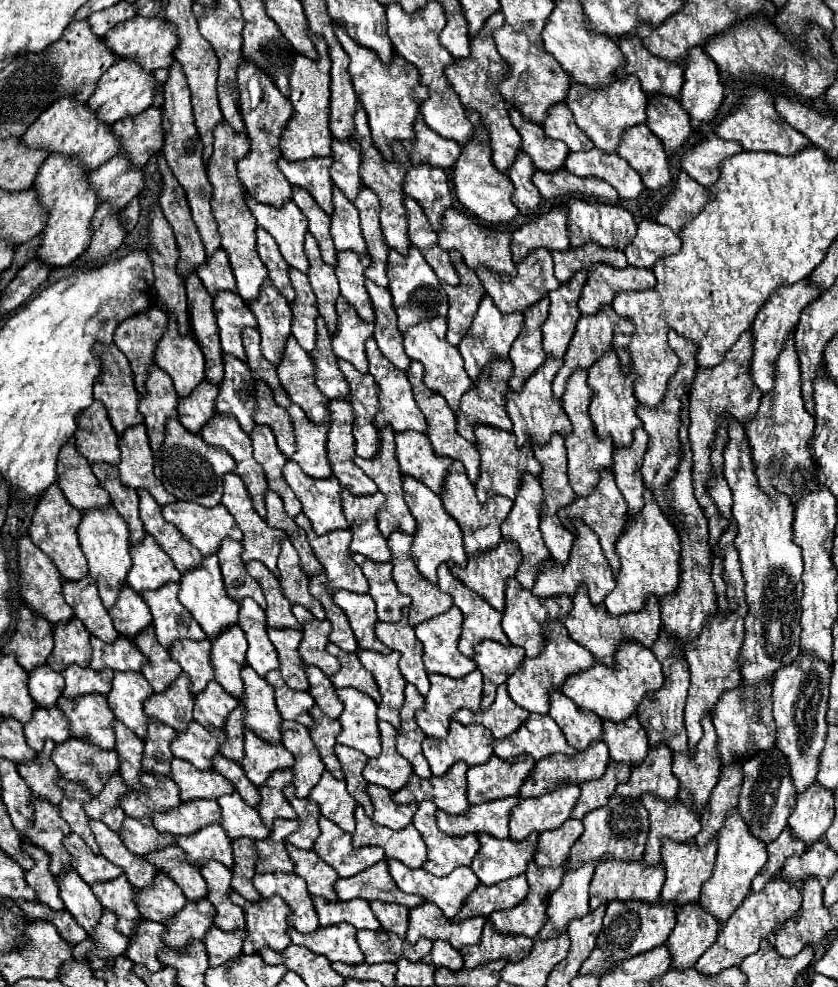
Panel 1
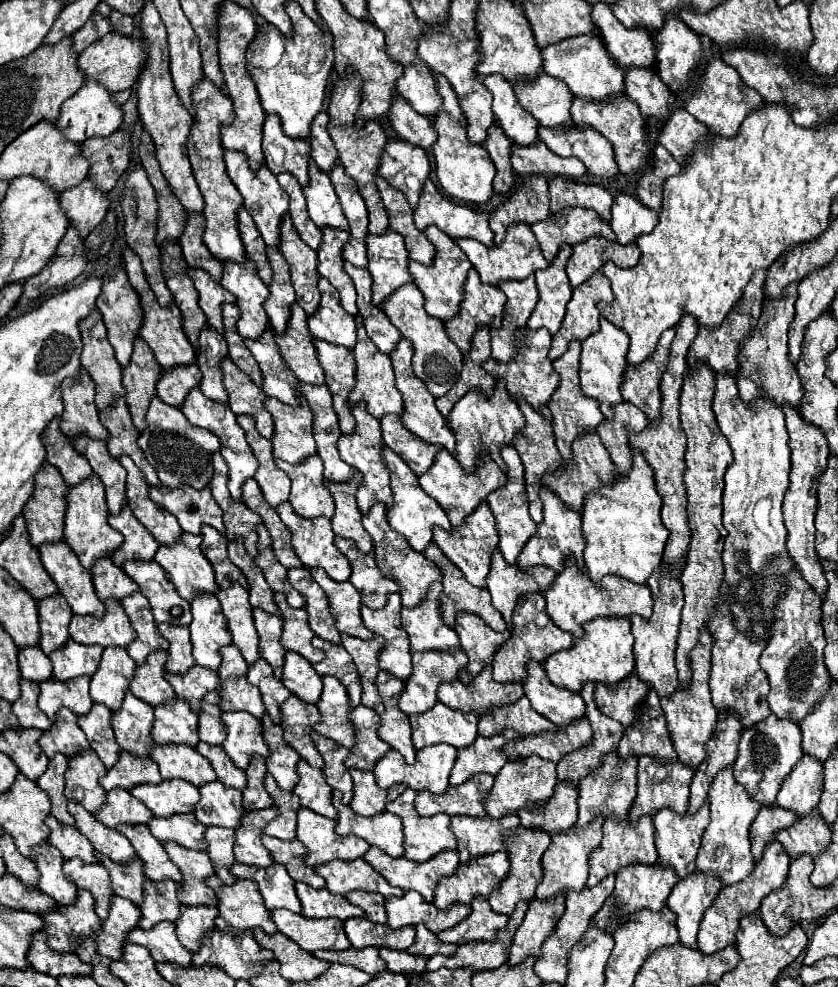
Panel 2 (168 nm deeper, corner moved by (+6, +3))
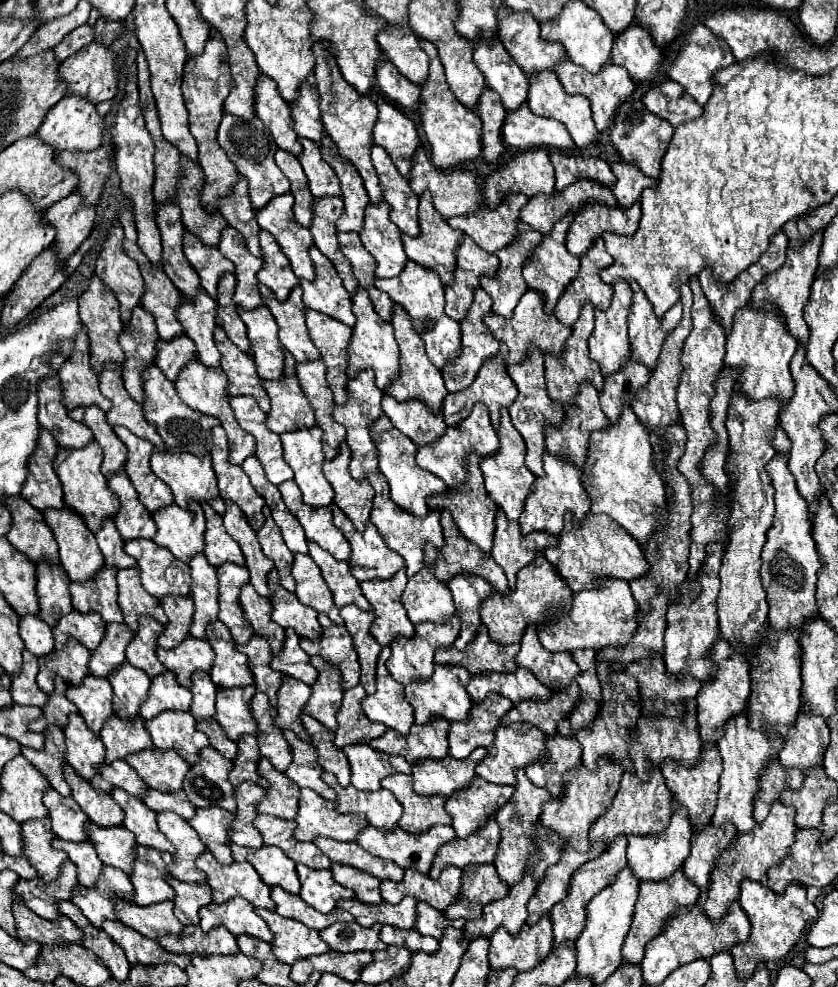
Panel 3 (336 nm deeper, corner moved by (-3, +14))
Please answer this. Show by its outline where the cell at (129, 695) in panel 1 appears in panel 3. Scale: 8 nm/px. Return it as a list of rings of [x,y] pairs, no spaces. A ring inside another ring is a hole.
[[[108,624],[106,634],[94,650],[90,650],[88,670],[96,676],[108,676],[116,666],[126,662],[126,646],[134,638],[134,632],[126,624]]]

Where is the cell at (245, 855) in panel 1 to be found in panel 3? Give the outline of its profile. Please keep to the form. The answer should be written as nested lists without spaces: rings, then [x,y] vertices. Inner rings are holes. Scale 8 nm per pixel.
[[[218,806],[196,808],[194,818],[188,824],[198,832],[200,840],[214,854],[220,864],[232,864],[230,844],[228,844],[228,822],[232,822],[234,814],[228,810],[220,810]]]

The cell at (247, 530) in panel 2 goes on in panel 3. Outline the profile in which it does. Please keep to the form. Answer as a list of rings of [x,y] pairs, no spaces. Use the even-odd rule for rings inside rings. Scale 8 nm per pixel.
[[[222,426],[212,428],[212,438],[214,438],[214,446],[210,456],[212,456],[214,472],[218,476],[218,488],[222,498],[224,500],[228,498],[234,504],[238,504],[244,516],[248,518],[250,526],[254,530],[260,530],[260,526],[264,524],[264,516],[262,516],[264,498],[252,488],[244,470],[228,462],[228,442]]]

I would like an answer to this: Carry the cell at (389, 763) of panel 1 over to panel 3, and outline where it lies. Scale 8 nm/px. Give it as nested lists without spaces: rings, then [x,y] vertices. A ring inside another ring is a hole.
[[[358,684],[350,690],[344,690],[342,706],[336,712],[338,728],[336,728],[334,744],[338,748],[342,748],[346,744],[356,744],[356,742],[368,742],[386,732],[384,724],[370,722],[368,718],[364,718],[362,710],[360,710],[360,698],[364,698],[364,694],[366,692],[364,692],[362,684]]]

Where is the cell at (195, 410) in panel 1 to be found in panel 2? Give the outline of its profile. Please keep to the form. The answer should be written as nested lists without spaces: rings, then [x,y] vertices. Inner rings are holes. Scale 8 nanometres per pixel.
[[[189,365],[187,369],[175,369],[173,373],[163,373],[157,385],[157,397],[167,405],[181,407],[187,399],[187,393],[201,383],[201,369],[197,365]]]

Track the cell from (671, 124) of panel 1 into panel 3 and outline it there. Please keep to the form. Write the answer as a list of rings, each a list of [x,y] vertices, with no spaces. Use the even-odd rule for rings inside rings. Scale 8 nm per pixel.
[[[630,24],[614,38],[612,62],[624,66],[634,82],[650,82],[658,76],[662,54],[654,46],[648,30]]]

